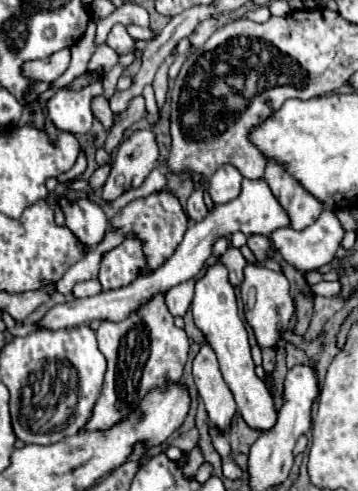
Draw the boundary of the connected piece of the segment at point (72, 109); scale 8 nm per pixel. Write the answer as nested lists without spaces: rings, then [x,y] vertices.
[[[90,85],[78,93],[60,89],[50,101],[48,101],[48,115],[54,121],[54,125],[62,131],[70,133],[86,133],[92,127],[92,111],[90,111],[90,97],[100,95],[102,85]]]

